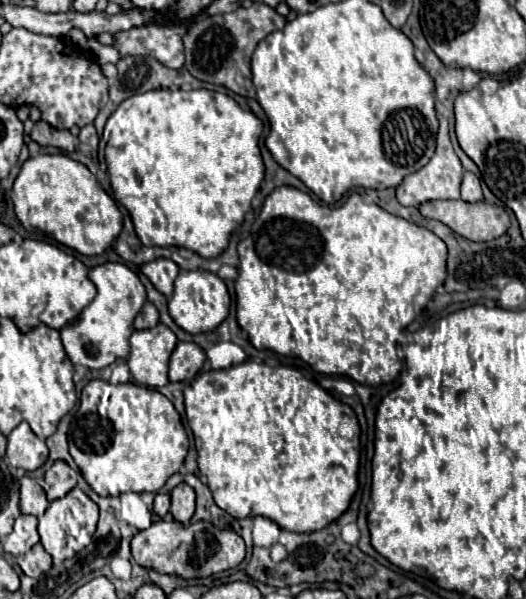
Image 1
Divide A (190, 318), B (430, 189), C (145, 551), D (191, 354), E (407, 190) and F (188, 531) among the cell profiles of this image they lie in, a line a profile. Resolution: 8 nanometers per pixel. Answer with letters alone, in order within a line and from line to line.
A
B E
C F
D

